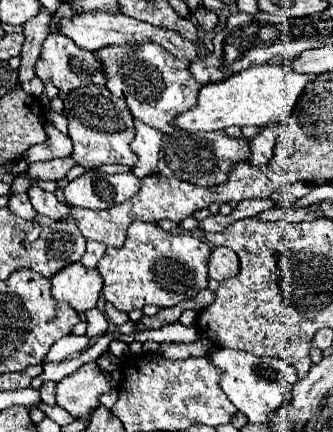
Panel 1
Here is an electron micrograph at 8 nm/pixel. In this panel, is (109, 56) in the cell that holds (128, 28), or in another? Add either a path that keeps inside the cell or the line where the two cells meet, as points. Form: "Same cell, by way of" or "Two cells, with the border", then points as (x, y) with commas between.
Two cells, with the border (94, 52), (109, 45), (140, 45), (142, 42), (151, 40), (160, 43), (165, 49), (169, 50), (169, 53), (177, 57), (194, 60)

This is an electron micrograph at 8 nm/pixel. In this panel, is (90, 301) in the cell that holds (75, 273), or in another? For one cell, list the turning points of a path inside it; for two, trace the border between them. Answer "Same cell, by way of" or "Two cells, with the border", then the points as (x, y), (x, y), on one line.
Same cell, by way of (78, 287)

